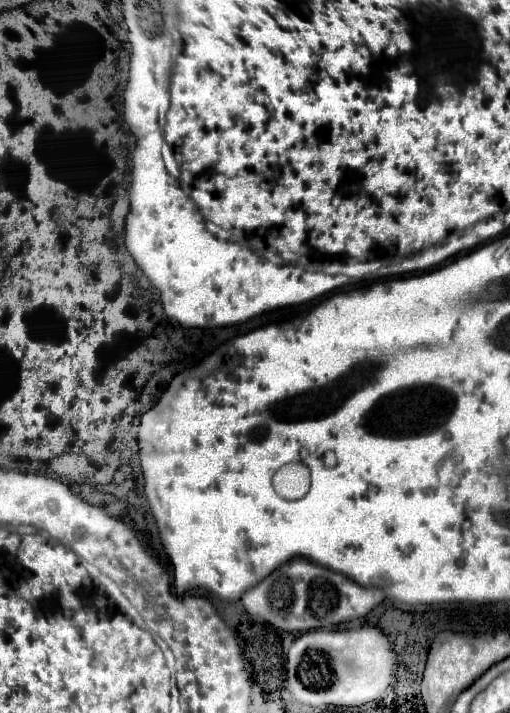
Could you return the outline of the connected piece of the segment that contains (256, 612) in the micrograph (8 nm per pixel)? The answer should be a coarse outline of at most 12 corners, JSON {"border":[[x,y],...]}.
{"border":[[299,556],[241,598],[291,634],[367,616],[381,588]]}

